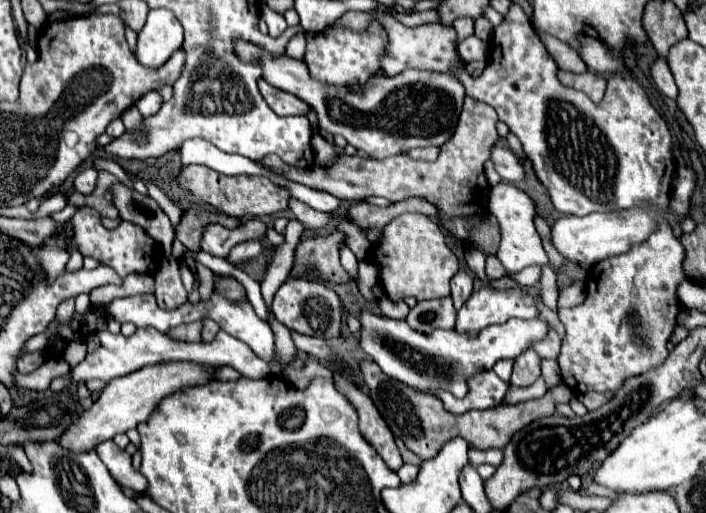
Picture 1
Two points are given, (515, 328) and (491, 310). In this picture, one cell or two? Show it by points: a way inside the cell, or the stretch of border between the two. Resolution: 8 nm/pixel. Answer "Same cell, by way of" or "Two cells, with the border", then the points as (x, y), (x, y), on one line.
Two cells, with the border (454, 329), (459, 334), (477, 337), (485, 328), (505, 324), (511, 318), (530, 320), (538, 315)

